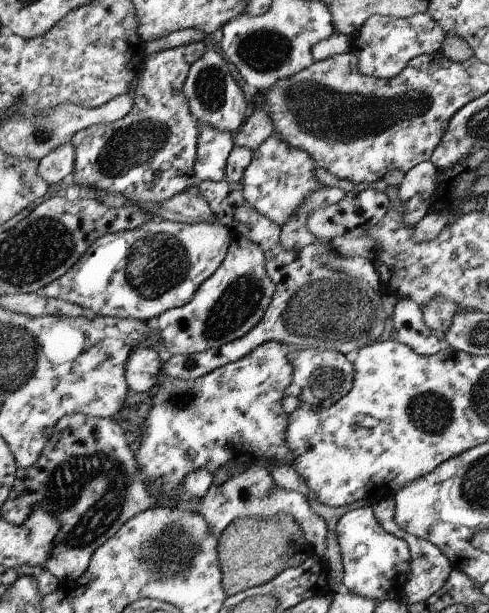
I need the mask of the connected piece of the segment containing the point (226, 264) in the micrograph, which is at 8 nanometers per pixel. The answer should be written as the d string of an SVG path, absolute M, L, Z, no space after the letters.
M238 234L227 247L222 265L200 285L191 301L160 314L152 325L168 353L202 353L232 342L252 329L270 305L274 291L275 281L266 270L262 248L248 236Z

